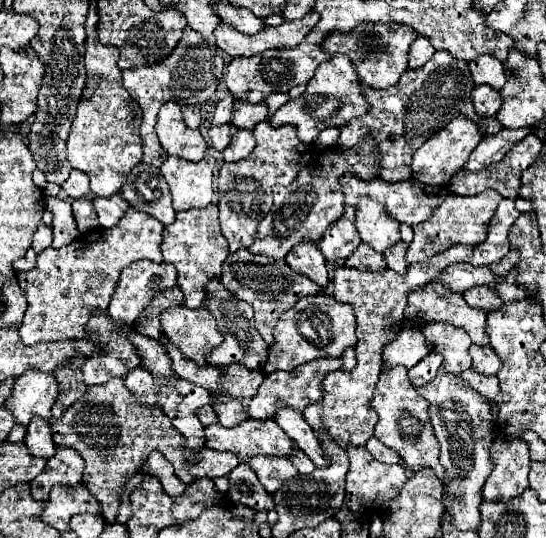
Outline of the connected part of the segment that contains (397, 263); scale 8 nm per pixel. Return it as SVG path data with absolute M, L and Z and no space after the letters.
M396 242L392 248L388 248L386 252L384 252L384 256L386 256L386 262L388 262L388 268L392 268L394 272L398 272L398 274L404 274L406 272L406 262L404 262L404 254L406 254L406 244L404 242Z

